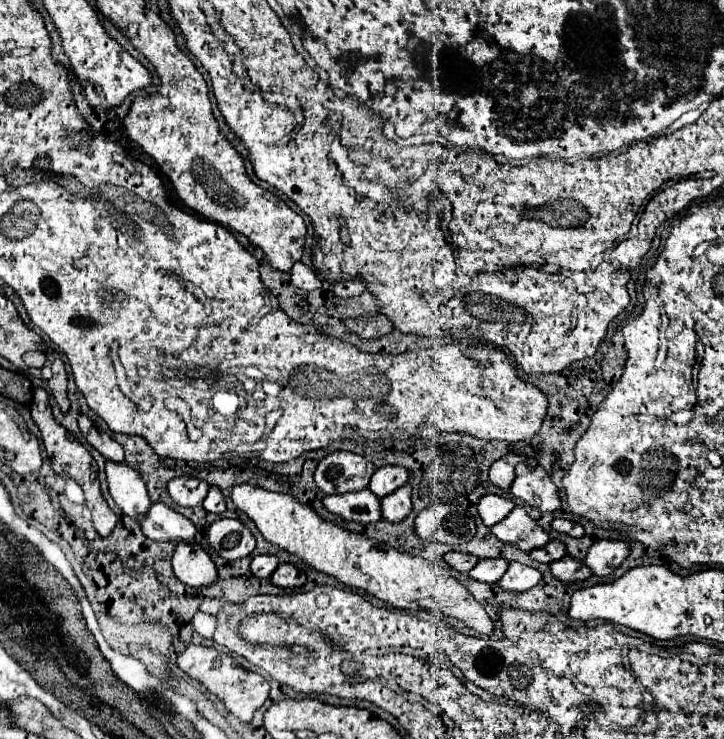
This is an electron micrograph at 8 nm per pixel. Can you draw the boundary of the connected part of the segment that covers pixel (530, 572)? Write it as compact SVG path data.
M510 562L506 574L498 580L498 584L506 590L528 590L536 586L542 580L542 574L526 564L520 562Z

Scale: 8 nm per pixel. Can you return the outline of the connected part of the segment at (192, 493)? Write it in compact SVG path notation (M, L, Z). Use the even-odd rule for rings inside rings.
M180 476L180 478L174 478L168 482L168 494L180 506L196 506L206 498L208 484L198 478Z

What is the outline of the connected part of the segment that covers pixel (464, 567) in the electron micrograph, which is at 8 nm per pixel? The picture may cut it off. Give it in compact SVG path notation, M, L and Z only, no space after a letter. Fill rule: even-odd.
M446 552L444 562L458 572L470 572L476 566L478 558L472 554L464 554L464 552Z

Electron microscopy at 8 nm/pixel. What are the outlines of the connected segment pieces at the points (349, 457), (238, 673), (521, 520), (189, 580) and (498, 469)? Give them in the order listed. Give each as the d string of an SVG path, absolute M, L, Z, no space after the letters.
M336 450L324 456L314 472L314 480L324 494L344 494L368 486L374 464L354 452Z
M190 644L180 656L178 656L178 666L192 678L200 680L212 694L216 694L226 710L230 710L232 714L236 714L240 720L244 722L250 722L254 712L266 702L268 698L268 692L270 692L270 686L266 682L266 678L258 672L252 672L252 670L244 670L242 666L238 666L234 662L234 658L230 654L224 654L224 652L218 652L216 648L212 646L200 646L200 644Z
M516 506L508 518L500 520L490 530L496 534L498 540L510 542L526 552L550 542L550 534L522 506Z
M178 542L172 568L180 582L188 586L210 586L216 582L216 566L198 542Z
M510 452L510 454L498 458L498 460L490 466L490 472L488 472L490 482L492 482L494 486L502 488L502 490L508 490L510 484L512 484L512 480L514 480L514 468L516 468L518 462L526 462L526 464L530 464L530 466L538 464L538 462L534 462L534 458L526 458L526 456L522 456L522 454Z

